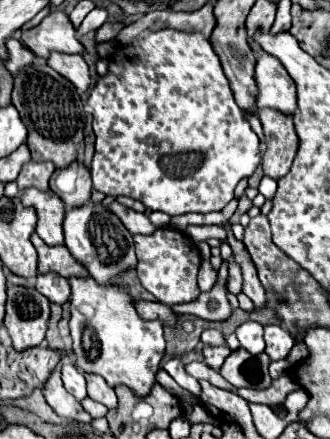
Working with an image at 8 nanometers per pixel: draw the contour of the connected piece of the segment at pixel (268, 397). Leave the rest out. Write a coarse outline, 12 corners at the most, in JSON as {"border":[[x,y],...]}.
{"border":[[280,376],[266,390],[236,390],[248,402],[282,404],[296,390],[288,376]]}

